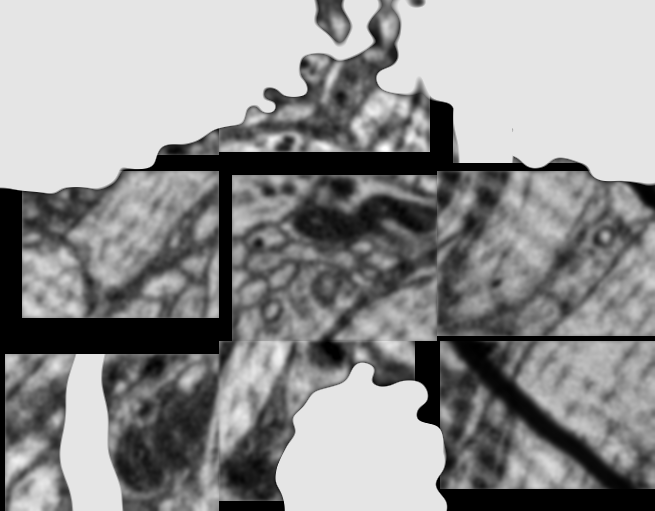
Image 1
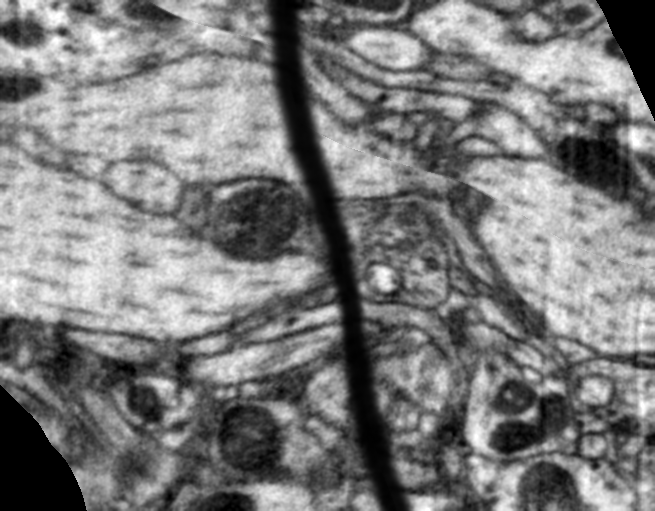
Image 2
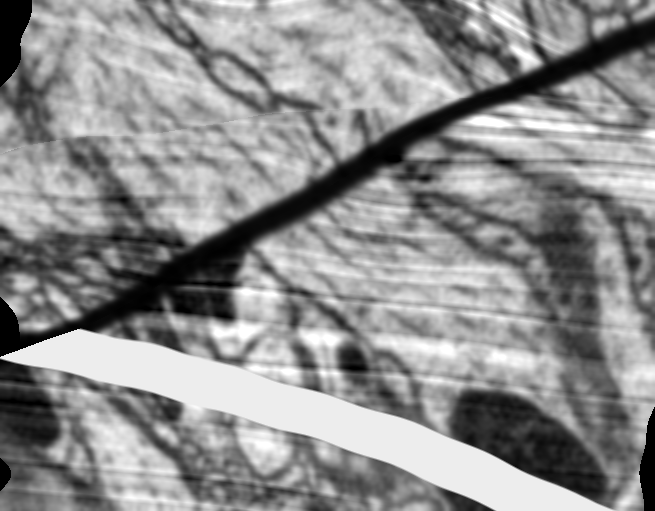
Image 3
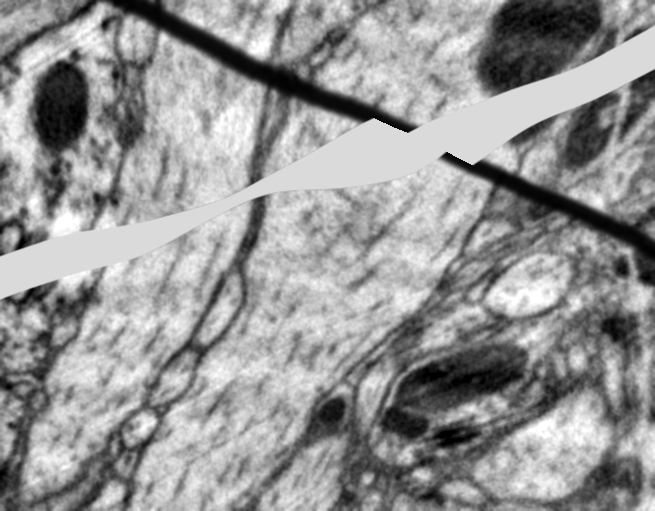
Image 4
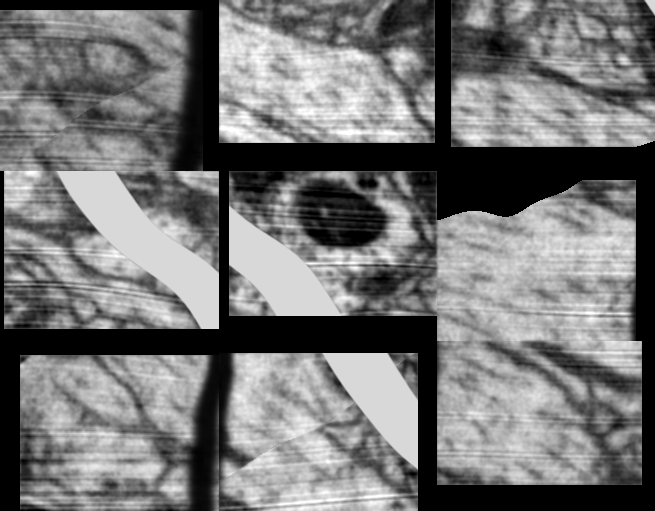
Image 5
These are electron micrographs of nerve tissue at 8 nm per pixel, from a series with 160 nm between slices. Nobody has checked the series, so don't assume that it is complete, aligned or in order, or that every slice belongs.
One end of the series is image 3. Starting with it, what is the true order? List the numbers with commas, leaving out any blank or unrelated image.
3, 4, 5, 1, 2

